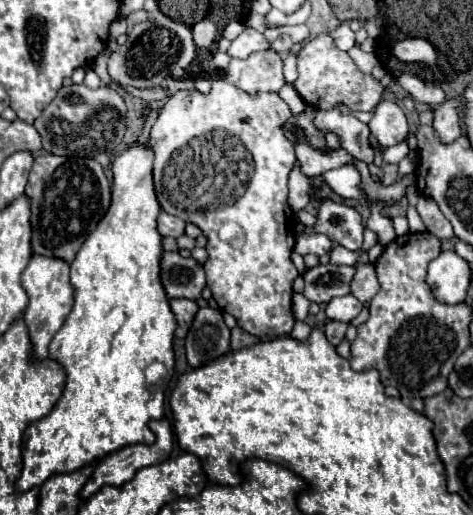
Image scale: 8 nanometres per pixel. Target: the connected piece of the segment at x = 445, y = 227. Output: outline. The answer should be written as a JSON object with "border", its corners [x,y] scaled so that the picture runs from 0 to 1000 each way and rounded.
{"border":[[[899,379],[886,383],[886,390],[882,390],[882,414],[890,417],[903,449],[915,452],[920,460],[932,460],[932,468],[958,460],[953,433],[937,421],[937,414],[928,410],[924,394],[911,383],[899,383]]]}

